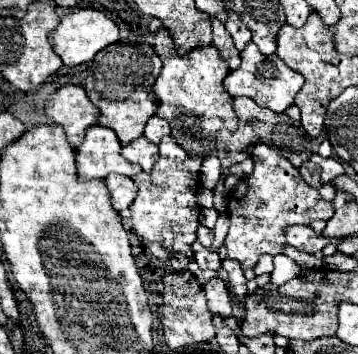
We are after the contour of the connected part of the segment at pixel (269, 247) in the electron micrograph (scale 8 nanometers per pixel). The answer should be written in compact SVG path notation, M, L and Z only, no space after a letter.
M258 145L252 151L254 157L254 173L246 179L240 179L236 189L228 199L230 213L230 231L224 239L228 249L228 257L240 261L242 269L254 267L262 253L278 255L280 247L286 245L284 229L288 225L308 225L314 219L330 219L334 215L332 203L320 199L318 191L304 183L300 171L276 153L272 147Z

